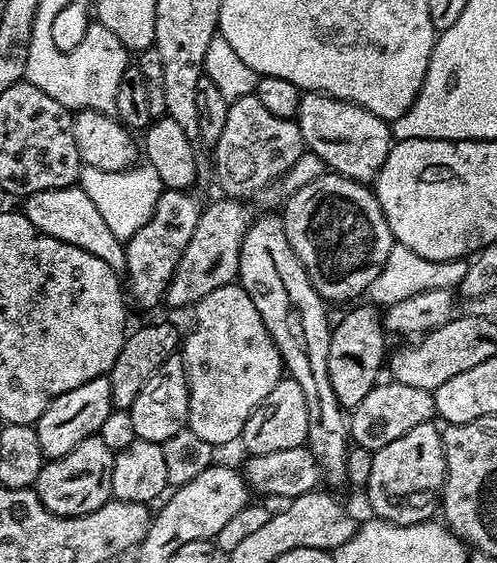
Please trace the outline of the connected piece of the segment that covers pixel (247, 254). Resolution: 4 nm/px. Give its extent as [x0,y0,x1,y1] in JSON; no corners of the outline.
[237,213,349,483]

